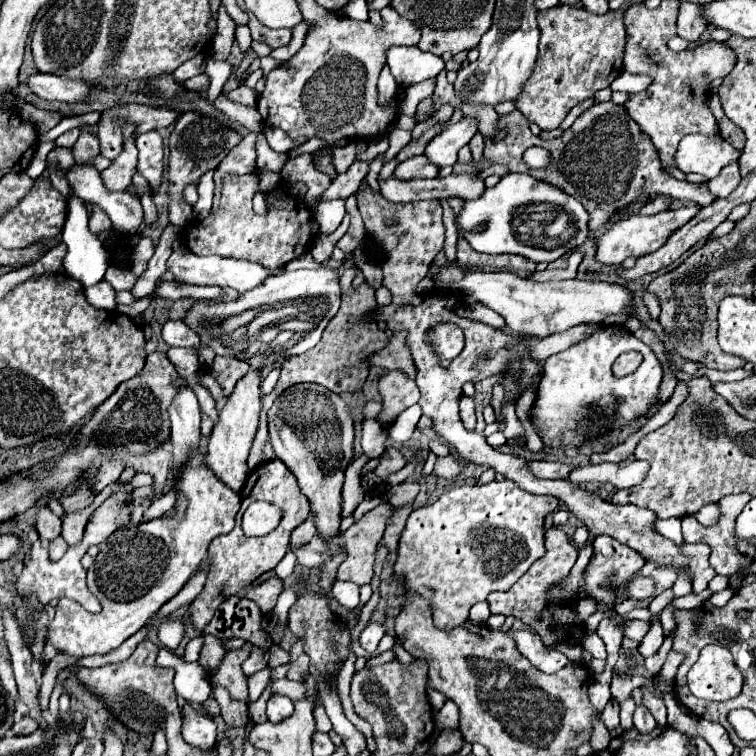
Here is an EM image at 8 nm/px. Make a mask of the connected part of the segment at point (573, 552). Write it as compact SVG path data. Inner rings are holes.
M553 526L553 528L549 528L547 530L547 534L545 534L545 548L547 548L547 552L545 552L545 556L541 556L533 566L531 566L531 572L527 572L527 576L523 576L523 580L519 580L519 584L513 584L511 586L511 590L507 590L507 592L493 592L489 598L487 598L487 602L489 602L489 606L491 606L491 612L493 614L503 614L503 616L513 616L513 618L517 618L517 620L521 620L525 626L529 626L535 634L539 634L541 636L541 640L543 640L543 644L547 644L547 646L557 646L559 642L569 642L569 638L571 638L571 630L573 630L573 644L581 644L581 638L585 636L585 624L577 618L577 610L575 610L575 606L577 606L577 602L579 602L579 596L571 596L571 598L561 598L561 600L555 600L553 596L549 596L549 590L553 588L553 586L557 586L563 578L567 578L569 576L569 572L571 572L571 568L573 568L573 564L575 564L575 560L577 560L577 548L573 546L573 542L571 542L571 538L567 536L567 532L563 532L561 528L557 528L557 526ZM561 630L565 630L567 634L569 634L569 638L565 638L565 640L557 640L557 634L561 632Z

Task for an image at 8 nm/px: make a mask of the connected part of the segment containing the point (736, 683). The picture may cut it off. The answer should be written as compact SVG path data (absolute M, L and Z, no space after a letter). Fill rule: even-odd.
M705 646L687 678L693 696L713 702L725 702L736 697L744 682L731 652L723 646Z

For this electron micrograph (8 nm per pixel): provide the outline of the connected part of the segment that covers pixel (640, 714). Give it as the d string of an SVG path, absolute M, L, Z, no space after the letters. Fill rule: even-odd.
M640 705L636 707L636 728L642 734L648 734L651 732L657 723L653 718L649 710L644 706Z

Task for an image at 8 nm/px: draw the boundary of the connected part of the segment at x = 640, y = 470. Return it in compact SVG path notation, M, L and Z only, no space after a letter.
M633 460L625 468L619 468L617 464L597 464L597 466L585 466L575 470L567 480L573 484L581 482L609 482L615 488L629 488L643 480L647 474L649 464L645 460Z

